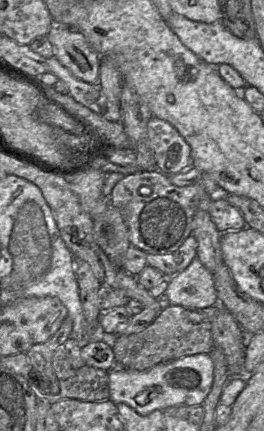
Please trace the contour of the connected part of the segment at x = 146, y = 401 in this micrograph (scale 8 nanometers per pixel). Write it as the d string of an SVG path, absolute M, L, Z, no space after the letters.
M199 353L159 364L143 372L116 367L108 371L110 398L115 404L126 404L139 415L174 406L203 405L214 380L214 362L209 354Z

